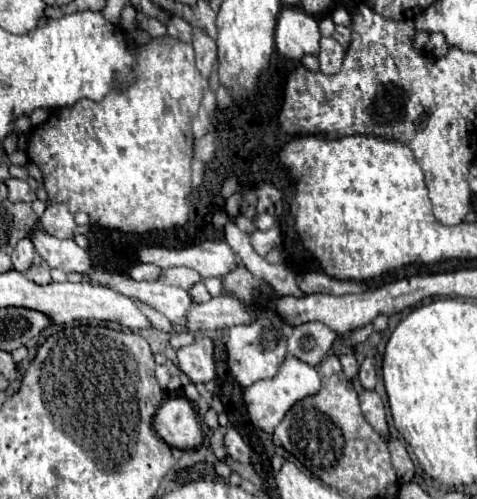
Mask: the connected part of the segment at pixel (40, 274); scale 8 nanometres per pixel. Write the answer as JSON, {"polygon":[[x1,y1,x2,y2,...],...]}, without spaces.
{"polygon":[[32,265,32,267,26,271,26,277,28,277,30,281,40,283,40,285,46,285,46,283,52,281,52,279,50,279,50,271,44,269,44,267,40,267,40,265]]}

